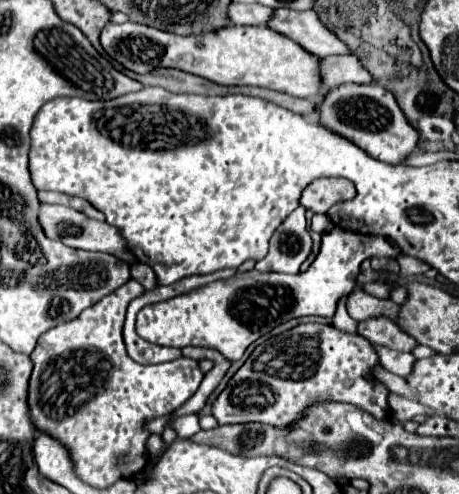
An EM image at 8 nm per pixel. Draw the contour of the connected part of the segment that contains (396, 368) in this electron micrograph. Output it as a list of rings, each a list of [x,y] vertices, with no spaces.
[[[372,344],[372,346],[376,350],[376,354],[378,354],[380,364],[386,370],[390,370],[390,372],[402,376],[402,378],[406,378],[412,372],[412,362],[416,362],[416,358],[412,354],[408,354],[408,352],[396,352],[396,350],[378,346],[378,344]]]

